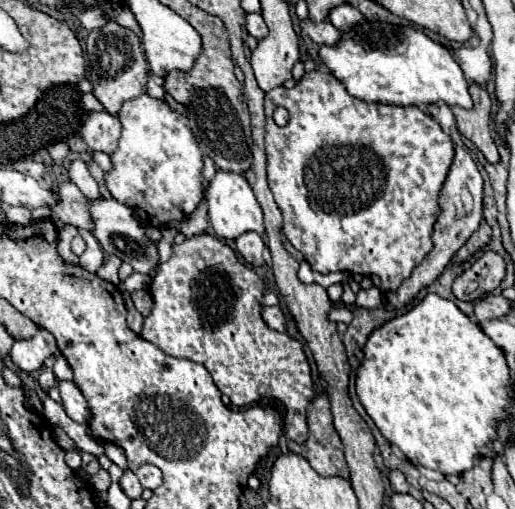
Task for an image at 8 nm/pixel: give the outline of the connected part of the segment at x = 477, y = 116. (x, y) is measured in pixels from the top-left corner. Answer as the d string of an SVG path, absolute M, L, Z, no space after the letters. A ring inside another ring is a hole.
M473 84L469 88L471 96L473 96L473 110L465 110L465 108L451 108L455 118L457 118L457 128L459 132L469 138L485 156L487 162L491 164L497 164L499 162L499 150L497 150L497 144L493 142L493 136L491 136L491 128L489 128L489 122L491 122L491 98L487 94L487 90L479 84Z

